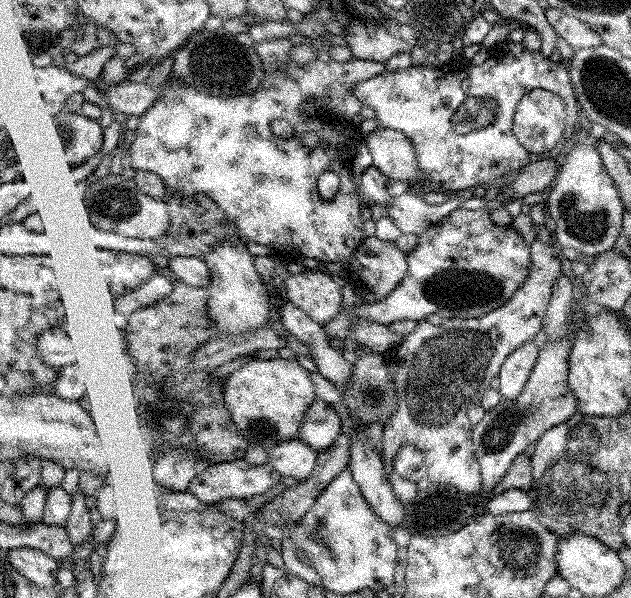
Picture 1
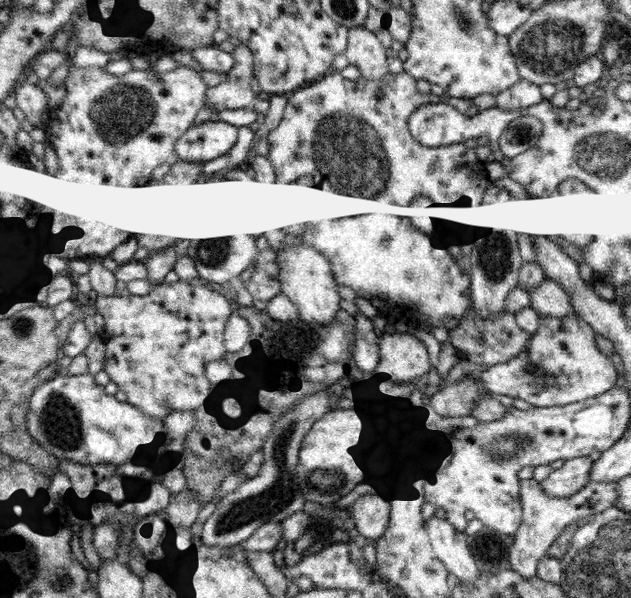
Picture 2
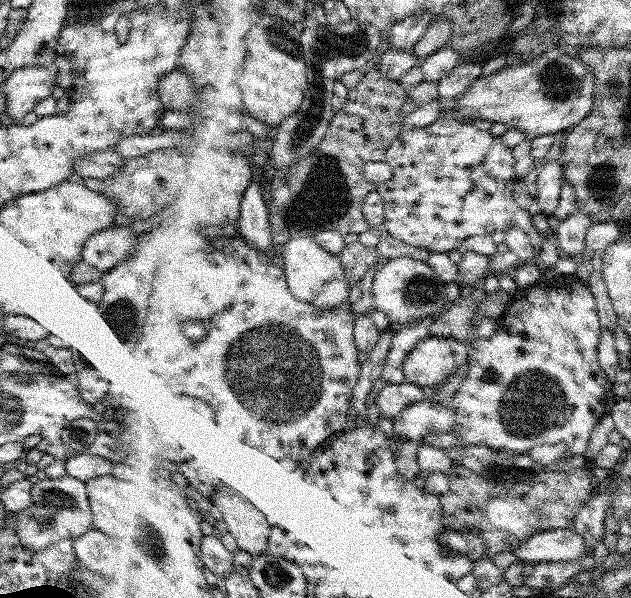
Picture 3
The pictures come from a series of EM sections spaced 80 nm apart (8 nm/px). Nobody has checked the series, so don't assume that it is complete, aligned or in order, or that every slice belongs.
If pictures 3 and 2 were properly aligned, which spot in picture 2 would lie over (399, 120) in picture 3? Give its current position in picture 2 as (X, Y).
(193, 431)

